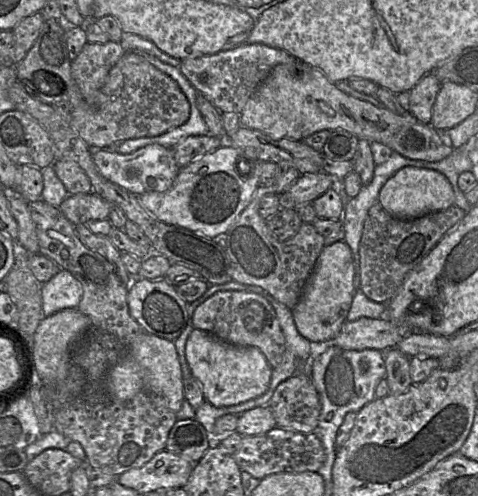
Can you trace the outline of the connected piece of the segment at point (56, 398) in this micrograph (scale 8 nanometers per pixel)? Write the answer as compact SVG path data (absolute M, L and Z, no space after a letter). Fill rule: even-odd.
M42 200L28 202L27 205L36 228L39 254L69 271L81 283L83 295L77 309L90 319L89 329L72 348L66 377L55 385L41 386L53 430L81 444L91 468L120 476L131 469L142 467L156 453L165 450L169 432L177 421L176 413L168 407L163 395L150 390L142 390L127 402L115 401L109 397L108 372L127 353L134 338L146 332L129 313L128 287L121 282L112 265L103 256L90 250L79 240L74 233L74 224L64 217L59 207L53 207Z

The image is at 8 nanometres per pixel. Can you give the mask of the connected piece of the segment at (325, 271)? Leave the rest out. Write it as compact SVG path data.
M342 240L325 245L299 302L292 309L296 328L304 338L316 345L327 345L339 333L355 294L354 276L353 256L347 243Z

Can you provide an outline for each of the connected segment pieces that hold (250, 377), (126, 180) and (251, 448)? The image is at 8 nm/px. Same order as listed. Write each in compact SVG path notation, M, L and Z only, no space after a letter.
M193 329L186 341L185 356L191 374L202 387L205 401L216 407L246 402L269 388L273 368L256 347L229 344L206 331Z
M159 144L147 145L131 154L119 154L113 149L91 149L91 157L106 180L137 196L168 190L180 170L174 159L172 148L165 148Z
M279 426L262 435L244 435L239 449L230 456L236 461L240 470L247 471L259 480L281 472L317 472L326 461L323 444L315 433L302 433Z

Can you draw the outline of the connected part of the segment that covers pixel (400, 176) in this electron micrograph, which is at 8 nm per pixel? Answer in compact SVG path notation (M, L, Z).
M404 167L381 188L378 202L391 216L401 220L413 220L454 206L455 195L452 185L442 173L424 168Z

